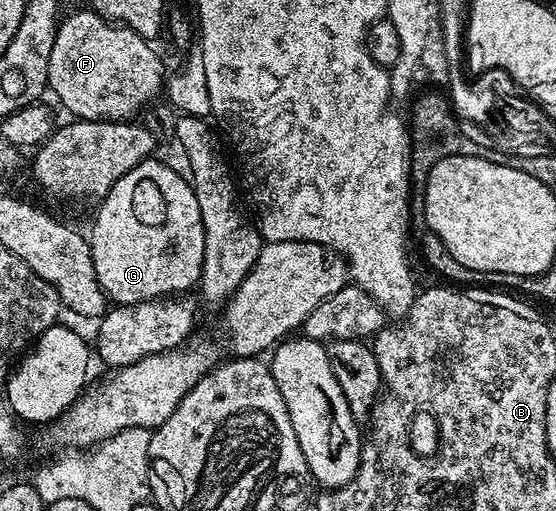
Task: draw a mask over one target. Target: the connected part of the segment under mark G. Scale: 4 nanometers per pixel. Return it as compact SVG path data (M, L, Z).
M157 157L145 158L124 176L101 199L94 227L88 230L94 275L111 303L134 306L138 302L151 302L154 298L182 296L199 285L204 264L204 224L200 204L196 204L194 187L170 166L157 162Z

